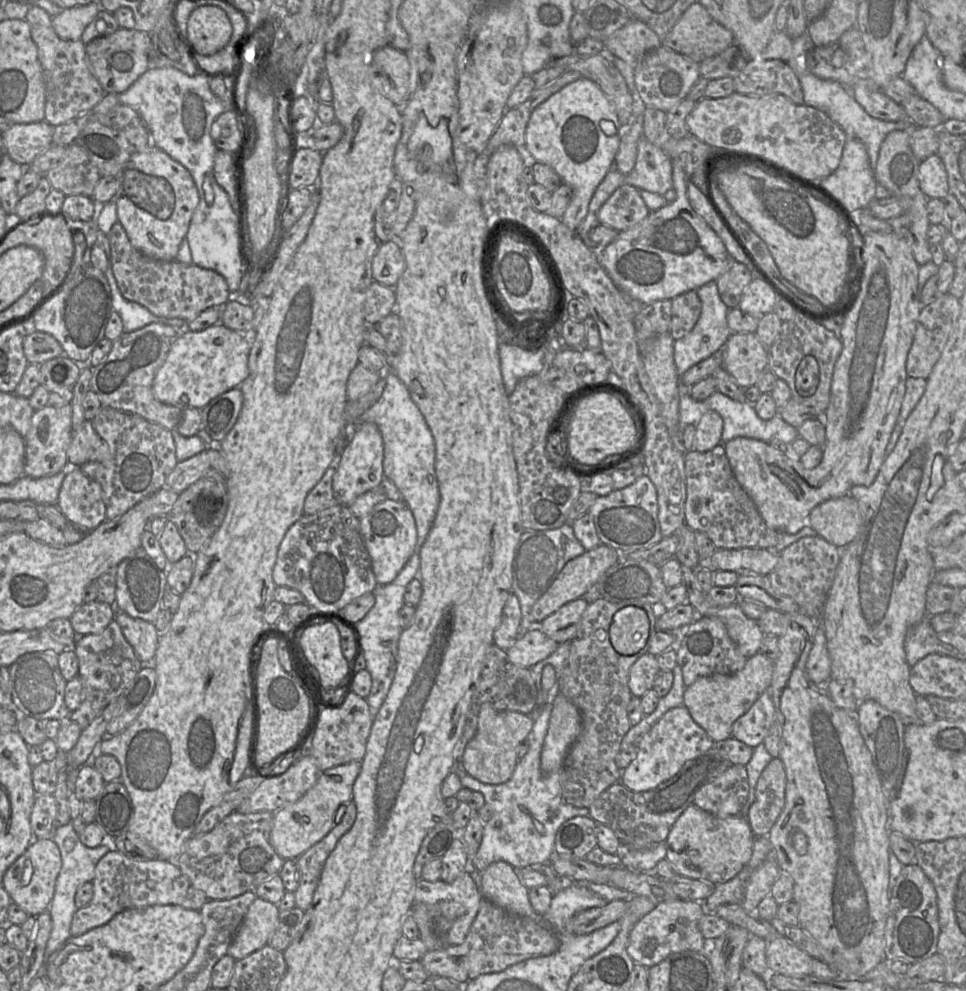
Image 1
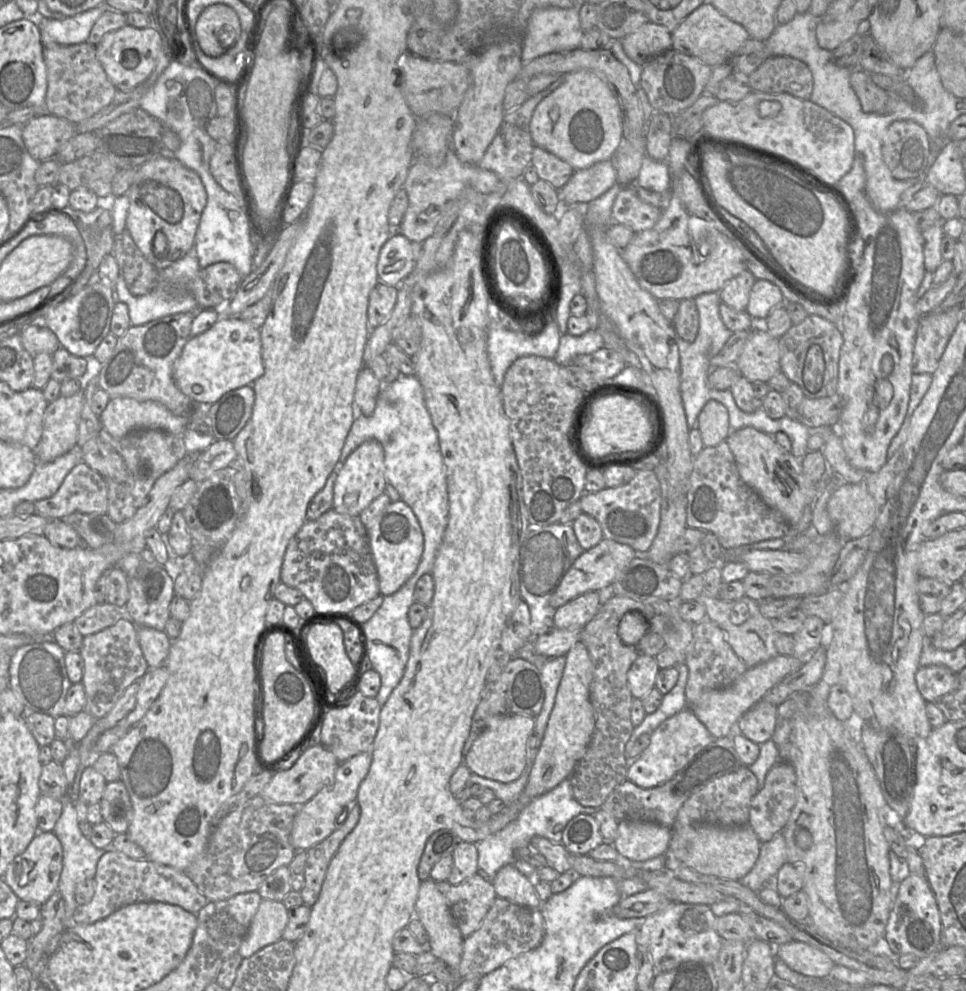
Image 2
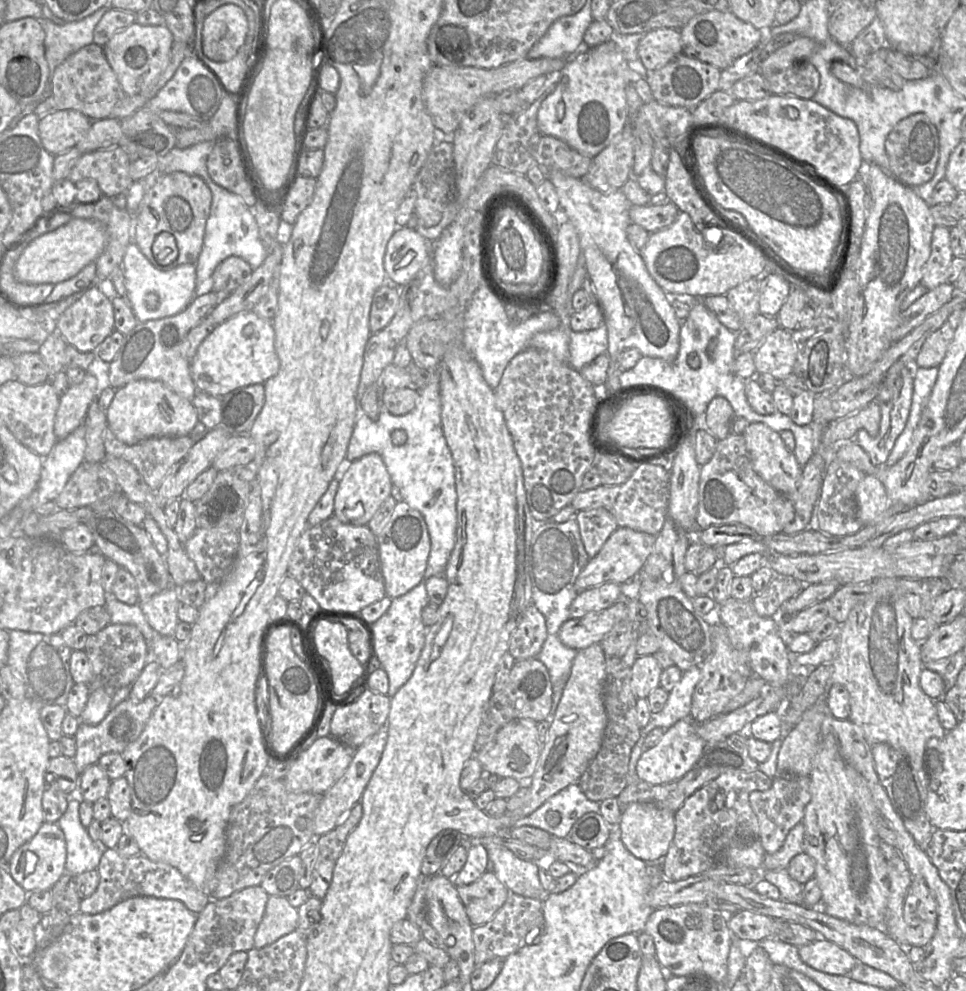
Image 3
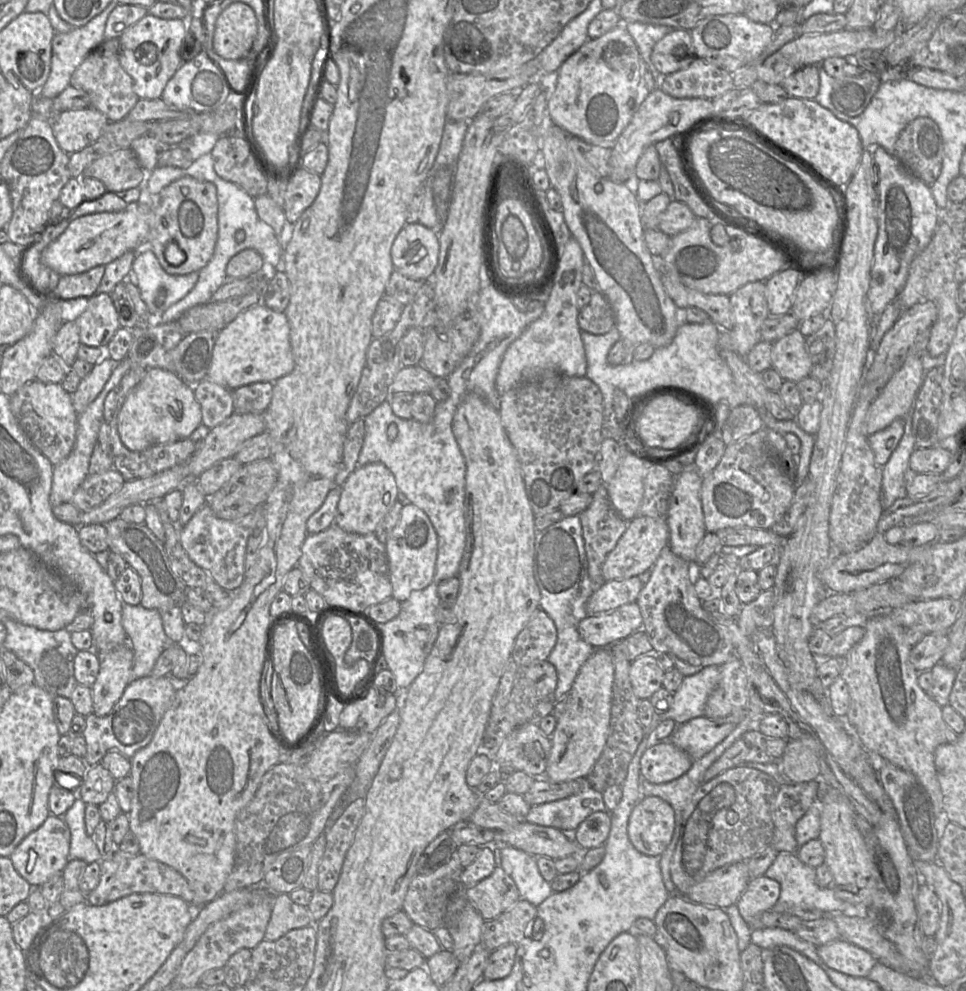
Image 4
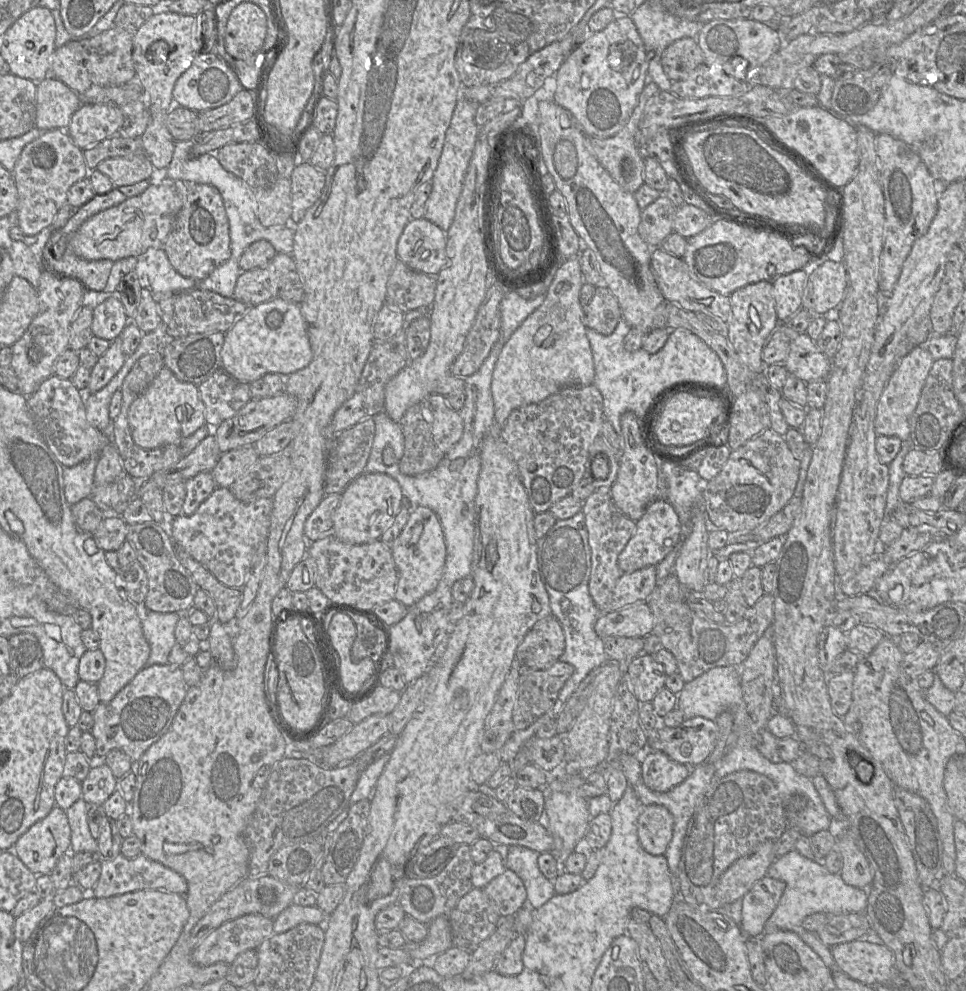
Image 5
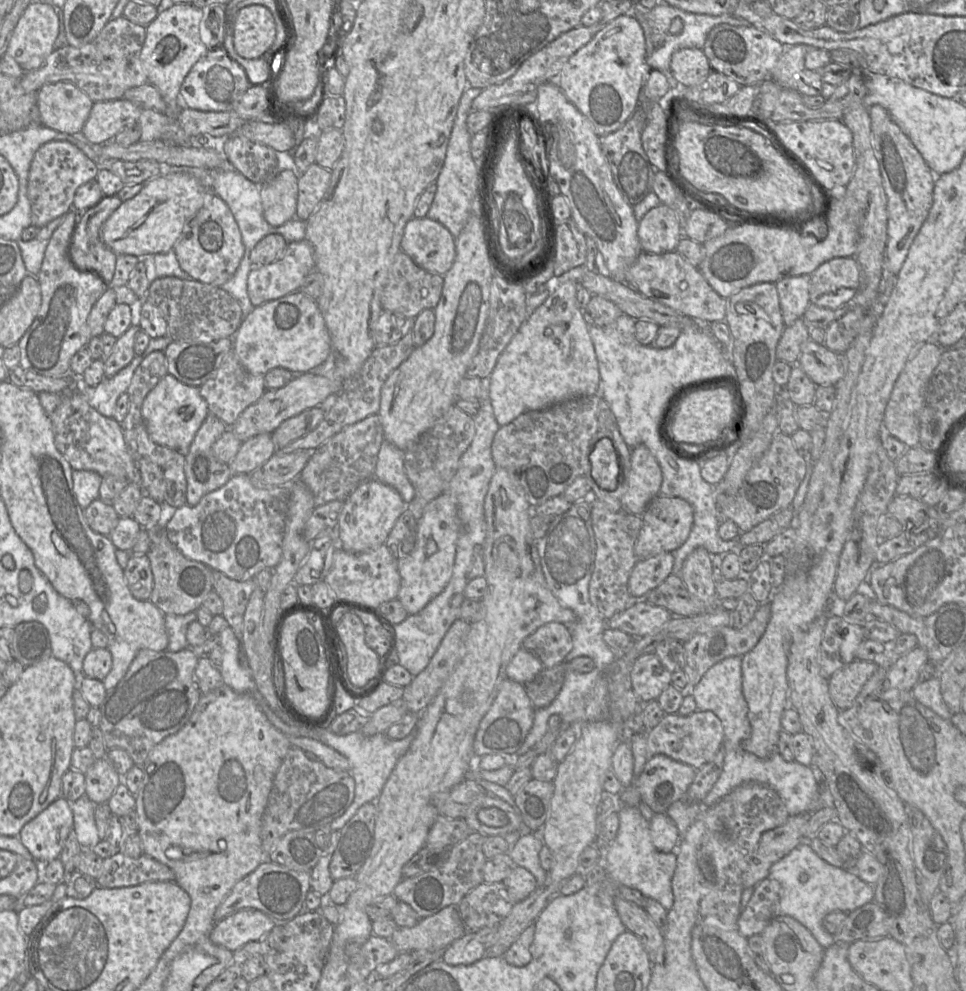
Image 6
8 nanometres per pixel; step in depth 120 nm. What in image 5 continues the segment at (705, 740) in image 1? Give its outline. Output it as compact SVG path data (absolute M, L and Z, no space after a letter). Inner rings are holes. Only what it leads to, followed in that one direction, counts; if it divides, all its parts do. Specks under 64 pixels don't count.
M649 751L641 766L644 783L655 792L671 790L682 783L691 772L691 768L670 759L660 751Z

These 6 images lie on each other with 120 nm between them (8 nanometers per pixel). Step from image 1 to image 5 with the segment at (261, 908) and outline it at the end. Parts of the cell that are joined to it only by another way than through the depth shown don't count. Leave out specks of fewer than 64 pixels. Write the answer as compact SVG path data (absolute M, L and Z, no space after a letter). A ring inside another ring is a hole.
M292 903L274 918L273 933L284 933L303 923L324 925L329 915L316 905L301 906Z

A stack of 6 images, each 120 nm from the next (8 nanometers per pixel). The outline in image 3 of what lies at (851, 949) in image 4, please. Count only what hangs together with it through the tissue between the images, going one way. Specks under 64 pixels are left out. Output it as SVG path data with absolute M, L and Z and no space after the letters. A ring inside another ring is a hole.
M821 938L799 946L798 953L806 965L831 975L847 975L859 962L835 943Z

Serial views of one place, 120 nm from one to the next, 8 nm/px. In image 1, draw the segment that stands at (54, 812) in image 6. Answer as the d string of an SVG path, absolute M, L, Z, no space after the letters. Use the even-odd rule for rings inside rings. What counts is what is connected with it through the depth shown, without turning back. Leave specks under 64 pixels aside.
M52 837L34 839L26 851L6 870L2 886L11 897L30 916L37 917L46 911L52 901L62 858L58 845Z

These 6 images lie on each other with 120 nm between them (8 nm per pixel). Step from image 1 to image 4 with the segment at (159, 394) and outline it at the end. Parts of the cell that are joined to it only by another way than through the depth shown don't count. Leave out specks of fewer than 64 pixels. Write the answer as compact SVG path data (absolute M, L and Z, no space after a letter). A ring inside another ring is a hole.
M260 302L239 313L219 331L206 379L235 390L257 382L274 383L290 374L294 367L286 315L284 312L275 312Z

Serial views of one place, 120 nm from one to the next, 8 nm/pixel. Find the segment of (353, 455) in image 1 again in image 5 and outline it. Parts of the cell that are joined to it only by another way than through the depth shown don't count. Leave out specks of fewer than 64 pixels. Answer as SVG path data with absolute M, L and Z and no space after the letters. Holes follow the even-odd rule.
M364 472L340 494L340 503L333 514L332 534L345 543L355 545L379 540L403 506L411 511L410 502L404 498L395 479L384 473Z

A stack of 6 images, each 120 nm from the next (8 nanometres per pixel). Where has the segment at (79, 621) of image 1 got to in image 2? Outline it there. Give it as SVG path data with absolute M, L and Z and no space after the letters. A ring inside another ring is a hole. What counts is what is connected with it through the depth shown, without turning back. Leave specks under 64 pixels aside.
M103 602L84 611L73 623L82 636L87 636L112 626L121 617L126 617L124 608Z

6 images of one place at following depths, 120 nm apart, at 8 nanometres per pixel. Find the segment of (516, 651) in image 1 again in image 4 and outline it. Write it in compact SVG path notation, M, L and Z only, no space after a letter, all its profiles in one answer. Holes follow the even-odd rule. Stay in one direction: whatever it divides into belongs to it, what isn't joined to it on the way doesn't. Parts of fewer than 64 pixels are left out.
M632 602L615 610L584 618L578 625L578 632L595 649L609 648L642 627L640 608L636 602Z

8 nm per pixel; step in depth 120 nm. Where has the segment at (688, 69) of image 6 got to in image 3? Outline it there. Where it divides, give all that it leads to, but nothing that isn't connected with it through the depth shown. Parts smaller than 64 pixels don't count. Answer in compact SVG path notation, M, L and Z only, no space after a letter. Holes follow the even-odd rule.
M673 28L646 32L637 47L638 56L648 71L661 69L682 52L680 31Z

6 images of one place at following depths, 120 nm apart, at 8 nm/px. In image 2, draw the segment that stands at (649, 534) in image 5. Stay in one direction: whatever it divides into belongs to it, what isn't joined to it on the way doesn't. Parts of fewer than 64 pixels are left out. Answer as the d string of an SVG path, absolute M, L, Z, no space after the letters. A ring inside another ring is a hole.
M602 539L600 543L584 551L571 565L562 577L556 591L551 596L550 605L558 609L572 599L611 585L619 573L638 556L638 553L628 545L621 544L609 539Z

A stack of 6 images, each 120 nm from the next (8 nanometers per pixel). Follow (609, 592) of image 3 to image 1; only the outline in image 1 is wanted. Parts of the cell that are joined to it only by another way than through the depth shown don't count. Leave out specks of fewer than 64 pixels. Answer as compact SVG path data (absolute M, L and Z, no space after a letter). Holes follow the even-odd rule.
M583 598L565 604L540 623L540 630L558 644L572 641L588 604Z

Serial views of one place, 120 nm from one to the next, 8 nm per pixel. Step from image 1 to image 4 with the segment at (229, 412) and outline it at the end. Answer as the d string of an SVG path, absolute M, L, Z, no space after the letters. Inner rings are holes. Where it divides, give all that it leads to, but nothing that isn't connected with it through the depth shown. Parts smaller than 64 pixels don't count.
M257 382L232 391L234 413L262 414L268 408L273 395L273 383Z

